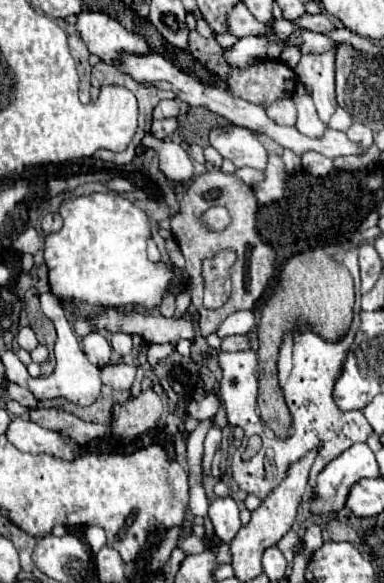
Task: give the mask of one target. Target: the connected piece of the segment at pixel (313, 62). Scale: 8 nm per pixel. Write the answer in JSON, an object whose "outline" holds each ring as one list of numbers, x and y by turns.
{"outline":[[330,47,328,51,314,55,308,53,300,59,298,67,294,69,298,75,298,81,304,83,314,97,318,115,324,123,332,117,336,111,336,93,334,93,334,73,336,73,336,47]]}

